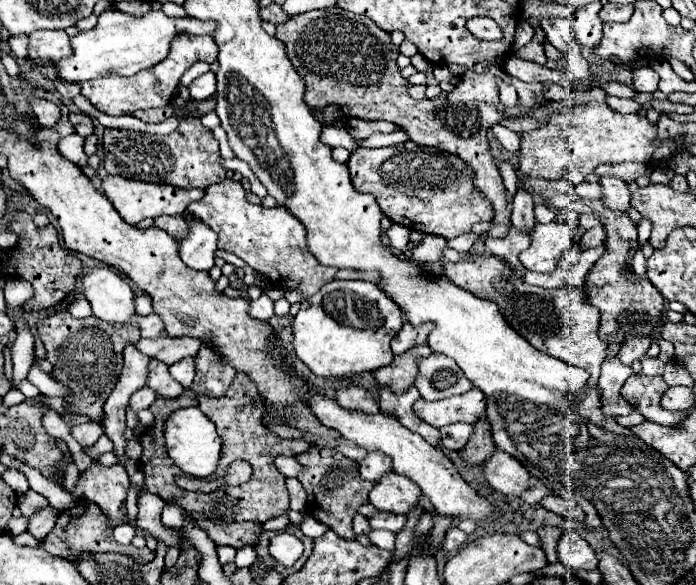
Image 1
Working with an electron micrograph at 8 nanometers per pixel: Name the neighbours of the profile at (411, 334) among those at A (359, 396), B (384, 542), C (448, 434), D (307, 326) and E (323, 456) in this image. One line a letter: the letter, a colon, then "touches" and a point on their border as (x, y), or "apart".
A: apart
B: apart
C: apart
D: touches (393, 338)
E: apart

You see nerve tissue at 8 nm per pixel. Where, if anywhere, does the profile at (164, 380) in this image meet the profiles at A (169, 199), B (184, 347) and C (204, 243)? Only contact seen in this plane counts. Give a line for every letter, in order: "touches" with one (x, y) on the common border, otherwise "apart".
A: apart
B: touches (160, 361)
C: apart

